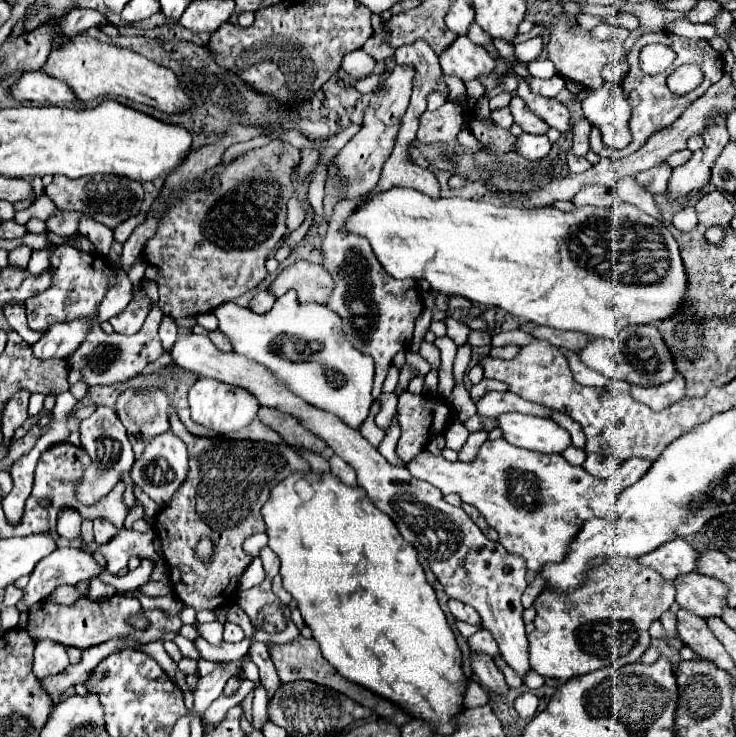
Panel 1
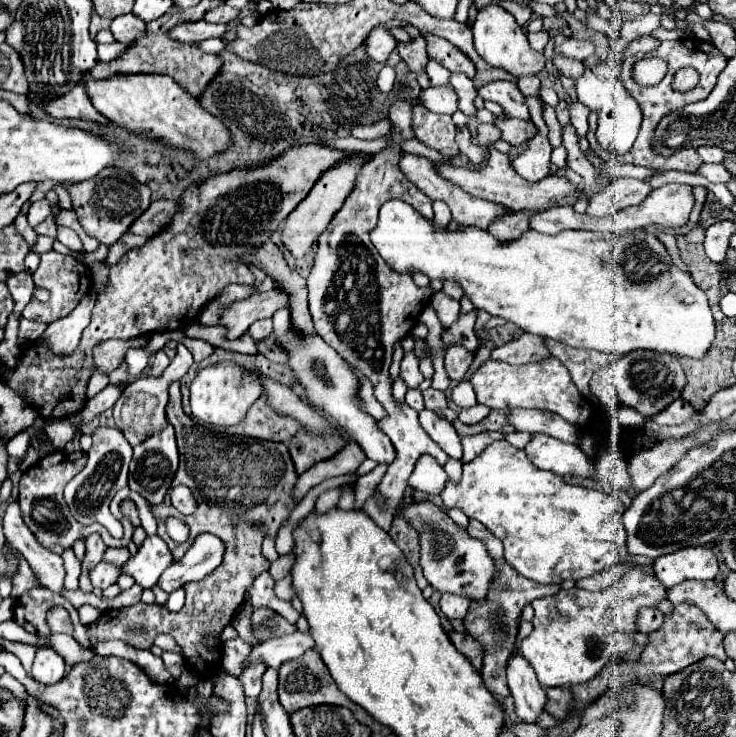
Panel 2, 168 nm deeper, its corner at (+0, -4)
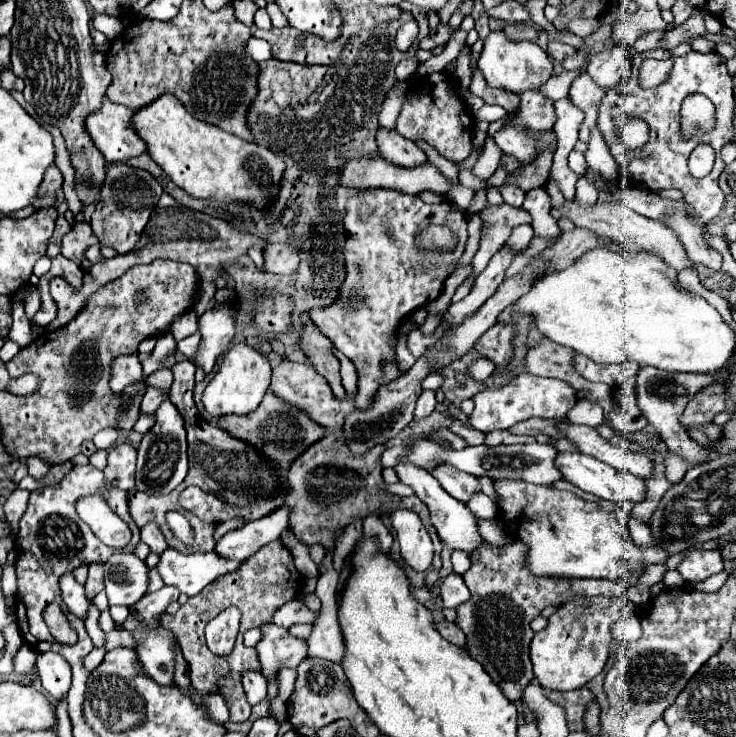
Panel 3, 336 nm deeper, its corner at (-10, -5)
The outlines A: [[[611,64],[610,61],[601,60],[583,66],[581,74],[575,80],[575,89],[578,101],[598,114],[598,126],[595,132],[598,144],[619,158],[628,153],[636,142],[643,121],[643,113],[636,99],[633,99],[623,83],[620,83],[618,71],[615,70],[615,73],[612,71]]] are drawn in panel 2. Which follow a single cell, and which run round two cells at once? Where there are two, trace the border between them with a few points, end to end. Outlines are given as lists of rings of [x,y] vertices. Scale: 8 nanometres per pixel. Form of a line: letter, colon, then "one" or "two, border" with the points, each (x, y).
A: one

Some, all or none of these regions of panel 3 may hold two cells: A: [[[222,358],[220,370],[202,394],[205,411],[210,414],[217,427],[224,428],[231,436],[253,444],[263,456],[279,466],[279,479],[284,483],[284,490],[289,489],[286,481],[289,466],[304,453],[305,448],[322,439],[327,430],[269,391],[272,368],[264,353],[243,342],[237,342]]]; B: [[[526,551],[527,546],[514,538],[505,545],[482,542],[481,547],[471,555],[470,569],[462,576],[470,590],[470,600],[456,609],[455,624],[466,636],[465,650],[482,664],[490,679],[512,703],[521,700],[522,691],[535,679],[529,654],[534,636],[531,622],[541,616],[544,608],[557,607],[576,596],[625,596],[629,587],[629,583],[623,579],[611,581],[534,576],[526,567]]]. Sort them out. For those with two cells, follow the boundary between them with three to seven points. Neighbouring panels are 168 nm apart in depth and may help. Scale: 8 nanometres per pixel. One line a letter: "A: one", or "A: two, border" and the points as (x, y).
A: two, border (268, 391), (252, 411), (242, 415), (221, 415), (214, 420)
B: one

